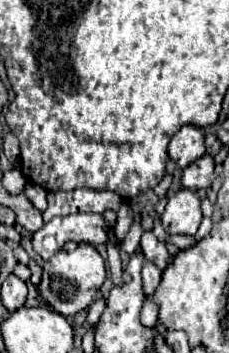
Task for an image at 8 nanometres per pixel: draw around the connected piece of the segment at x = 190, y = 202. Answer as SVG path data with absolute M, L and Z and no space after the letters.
M181 188L175 196L171 196L161 216L165 232L167 234L195 234L203 218L199 204L201 202L197 192L187 188Z

